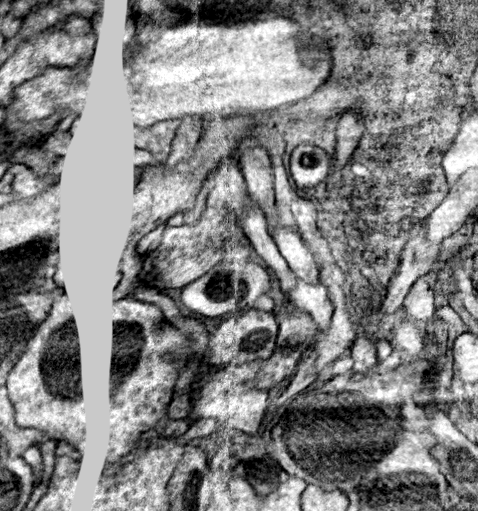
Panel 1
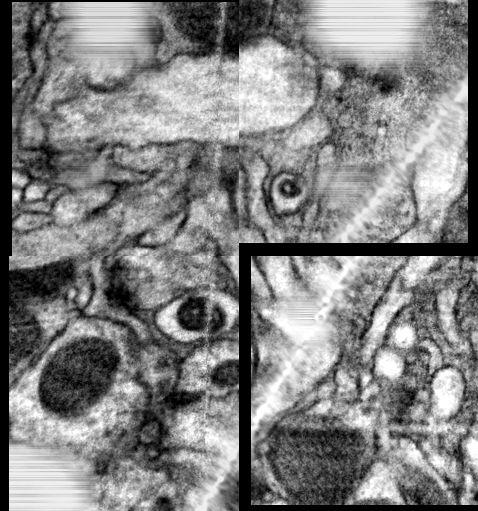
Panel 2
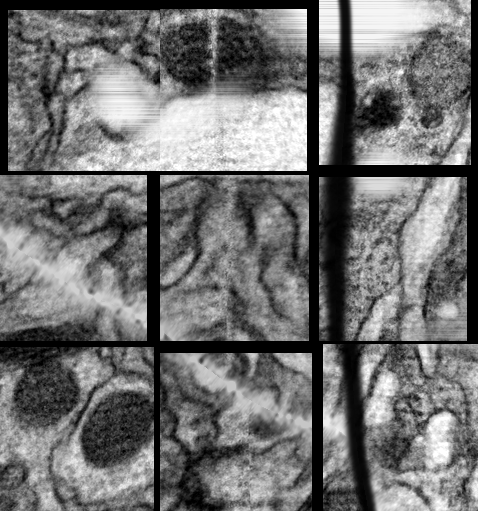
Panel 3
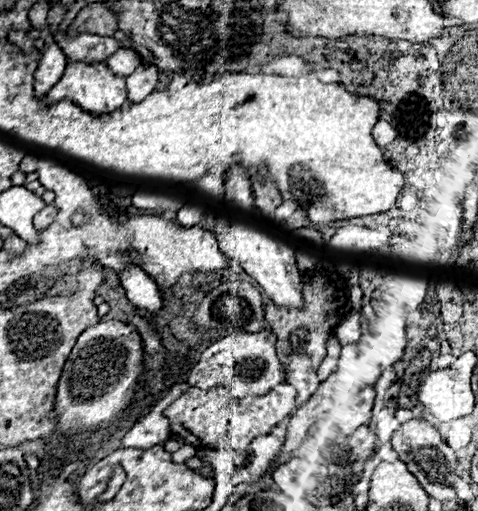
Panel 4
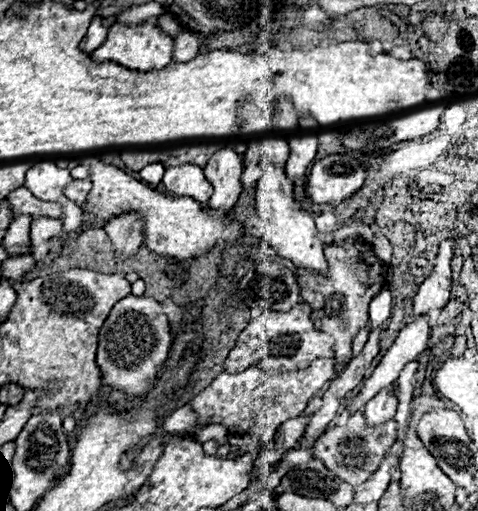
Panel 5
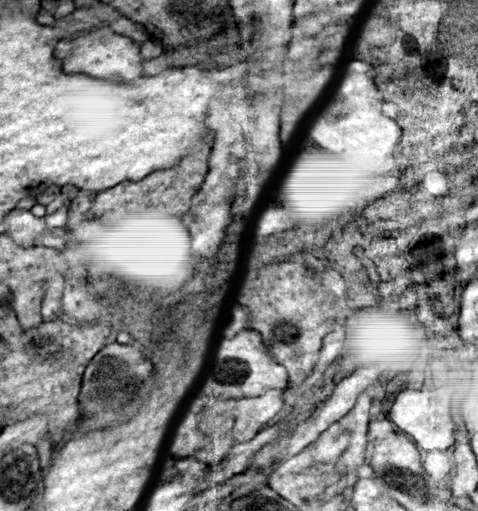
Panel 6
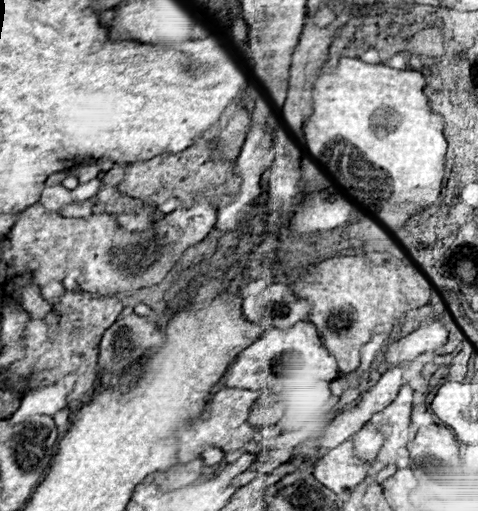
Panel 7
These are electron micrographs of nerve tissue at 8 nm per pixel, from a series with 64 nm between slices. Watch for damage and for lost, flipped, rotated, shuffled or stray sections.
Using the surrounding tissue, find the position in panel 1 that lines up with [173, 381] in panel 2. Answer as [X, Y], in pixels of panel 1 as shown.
[200, 355]

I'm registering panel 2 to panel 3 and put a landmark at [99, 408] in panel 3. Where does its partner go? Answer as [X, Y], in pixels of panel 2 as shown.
[60, 351]

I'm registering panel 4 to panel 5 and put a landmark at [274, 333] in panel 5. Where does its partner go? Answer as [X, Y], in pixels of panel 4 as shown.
[240, 354]

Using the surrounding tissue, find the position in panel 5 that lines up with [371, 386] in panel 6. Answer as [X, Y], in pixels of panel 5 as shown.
[415, 351]

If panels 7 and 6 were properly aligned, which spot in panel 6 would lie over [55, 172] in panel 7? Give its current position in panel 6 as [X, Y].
[22, 199]

